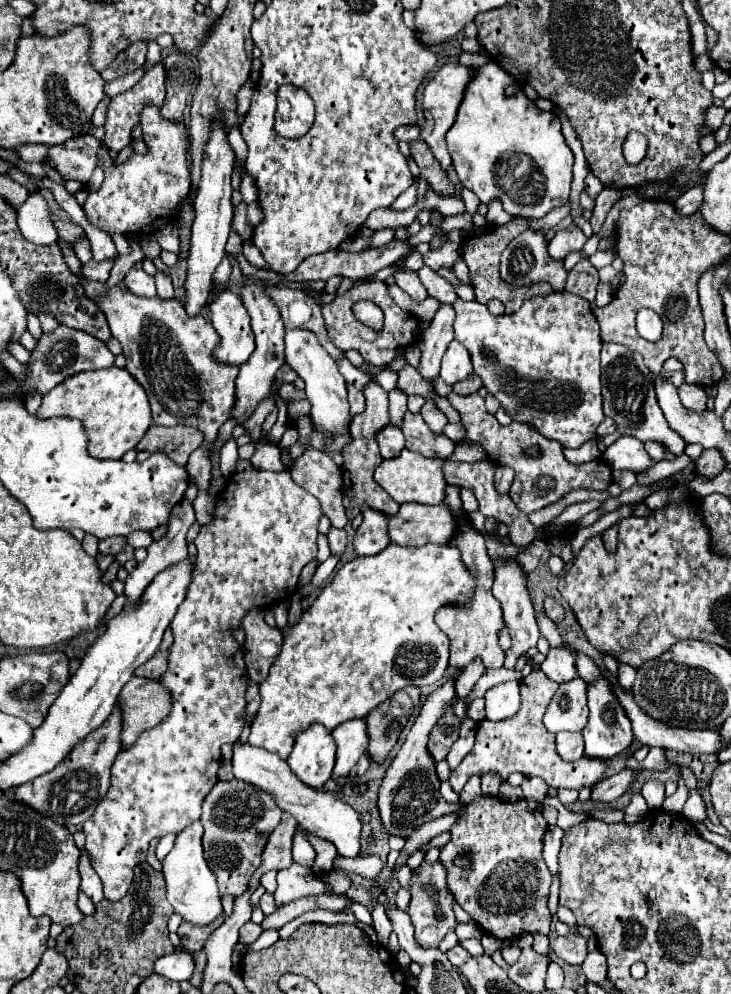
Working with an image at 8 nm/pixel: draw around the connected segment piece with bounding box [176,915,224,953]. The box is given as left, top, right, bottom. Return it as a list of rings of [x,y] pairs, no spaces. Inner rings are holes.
[[[220,915],[214,923],[210,923],[208,927],[196,927],[196,925],[188,923],[188,921],[182,921],[182,925],[178,927],[176,933],[178,933],[180,941],[182,941],[182,947],[184,947],[186,951],[194,953],[194,951],[200,951],[200,949],[204,947],[206,939],[210,937],[210,933],[212,933],[216,927],[220,927],[220,923],[224,923],[224,917],[222,917],[222,915]]]

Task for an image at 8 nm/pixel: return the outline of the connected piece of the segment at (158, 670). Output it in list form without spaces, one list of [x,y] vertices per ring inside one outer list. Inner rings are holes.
[[[158,651],[154,655],[154,659],[150,659],[146,665],[138,667],[136,675],[138,677],[146,677],[146,679],[160,679],[162,673],[168,667],[168,651]]]

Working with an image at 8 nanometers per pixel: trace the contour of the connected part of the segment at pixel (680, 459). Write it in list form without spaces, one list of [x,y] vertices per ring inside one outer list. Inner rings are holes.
[[[685,454],[675,456],[673,460],[661,460],[650,469],[637,475],[637,482],[640,485],[650,485],[660,479],[667,478],[671,474],[677,473],[686,468],[692,460]]]

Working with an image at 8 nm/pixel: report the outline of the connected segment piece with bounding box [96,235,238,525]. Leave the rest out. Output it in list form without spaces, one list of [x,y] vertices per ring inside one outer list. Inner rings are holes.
[[[126,235],[130,243],[128,255],[118,255],[116,263],[110,271],[110,277],[106,281],[106,295],[100,295],[96,305],[106,315],[108,327],[112,335],[120,341],[124,349],[124,357],[128,359],[128,371],[130,375],[144,387],[152,421],[156,425],[170,425],[170,419],[182,419],[182,425],[192,425],[204,433],[203,444],[189,456],[186,469],[194,485],[198,487],[198,495],[194,499],[196,519],[200,525],[208,525],[214,517],[214,505],[216,499],[210,497],[208,487],[212,479],[211,461],[206,459],[206,445],[208,439],[214,439],[218,435],[218,429],[222,423],[230,417],[234,405],[236,405],[236,365],[224,365],[214,359],[214,349],[220,343],[218,333],[214,331],[212,323],[206,321],[202,315],[190,317],[184,311],[184,305],[178,299],[160,299],[160,297],[138,297],[130,291],[124,291],[118,287],[118,281],[128,271],[128,267],[134,267],[144,259],[140,239],[138,235]]]

